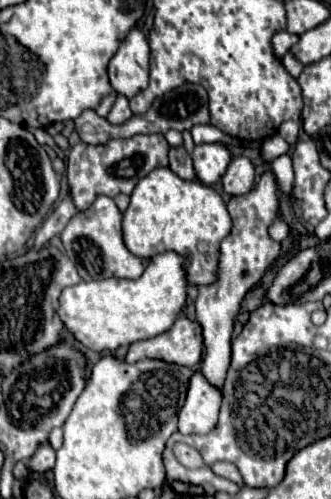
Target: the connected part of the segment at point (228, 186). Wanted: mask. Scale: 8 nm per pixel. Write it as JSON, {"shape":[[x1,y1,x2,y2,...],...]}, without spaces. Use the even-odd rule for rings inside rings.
{"shape":[[237,156,233,158,231,166,223,174,223,190,231,196,247,194,253,188,253,176,255,176,255,170,249,158]]}

